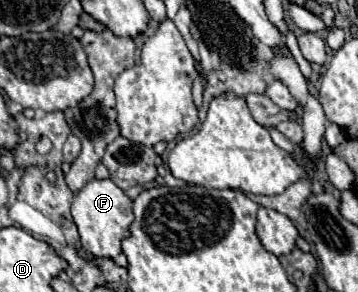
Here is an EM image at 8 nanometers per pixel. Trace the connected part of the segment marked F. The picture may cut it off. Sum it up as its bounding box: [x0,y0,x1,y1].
[72,178,134,258]

